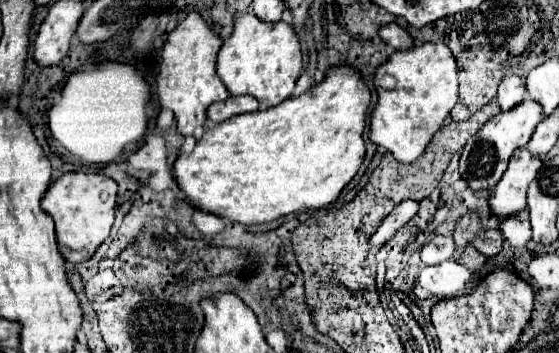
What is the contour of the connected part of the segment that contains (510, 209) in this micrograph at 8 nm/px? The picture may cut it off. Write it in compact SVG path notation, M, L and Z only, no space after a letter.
M520 148L510 158L508 170L504 172L502 180L494 188L490 196L490 214L498 220L510 218L526 208L526 190L534 180L536 172L540 170L542 160L532 156L526 148Z

